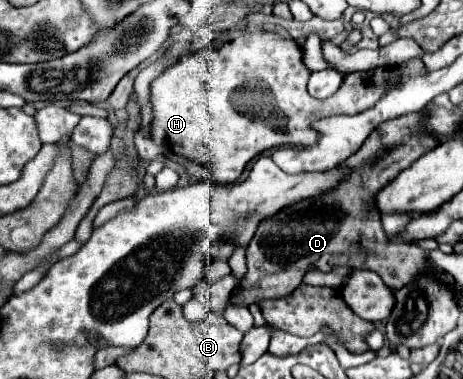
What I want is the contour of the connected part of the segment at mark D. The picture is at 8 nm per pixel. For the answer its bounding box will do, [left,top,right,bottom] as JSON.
[239,111,435,305]

